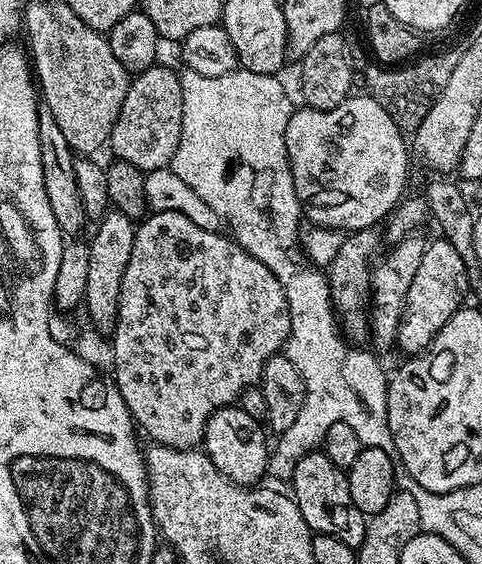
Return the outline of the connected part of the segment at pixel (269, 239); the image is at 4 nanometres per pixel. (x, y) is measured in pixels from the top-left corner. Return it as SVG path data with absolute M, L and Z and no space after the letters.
M184 69L179 72L179 77L182 85L182 135L178 141L178 149L172 158L170 169L174 173L178 173L178 177L182 177L182 181L186 181L186 185L190 185L190 189L194 189L194 193L198 193L198 197L202 197L202 201L206 201L206 205L210 205L210 209L214 209L214 213L218 213L218 217L226 224L226 227L229 227L227 230L230 232L231 238L235 239L242 249L246 249L246 253L250 253L250 257L262 261L262 265L266 265L266 269L270 269L270 273L274 273L274 277L278 277L278 281L286 293L286 305L290 309L290 325L292 328L288 334L286 353L290 357L290 361L294 361L294 369L298 369L298 373L302 373L304 404L302 409L298 409L298 417L295 419L294 425L290 425L290 429L286 429L286 433L282 433L275 440L268 457L268 475L271 478L284 479L284 481L291 480L296 461L306 453L317 450L323 444L326 429L330 429L330 425L334 425L334 421L342 421L344 424L350 425L350 429L354 429L354 433L358 433L358 441L362 441L364 447L377 447L385 451L386 454L395 456L396 450L394 449L394 441L390 433L390 421L388 420L389 372L387 370L384 372L383 365L375 359L377 356L371 350L368 350L369 352L351 351L344 344L344 339L340 336L341 324L338 322L337 312L332 306L332 294L330 293L327 274L321 268L315 267L304 256L304 252L300 250L302 204L300 198L296 195L292 166L288 164L288 154L286 153L286 125L290 121L294 110L294 104L292 104L291 97L288 96L287 89L282 84L276 83L280 81L270 81L269 76L250 73L243 69L226 73L226 77L202 77L202 73L194 73Z

